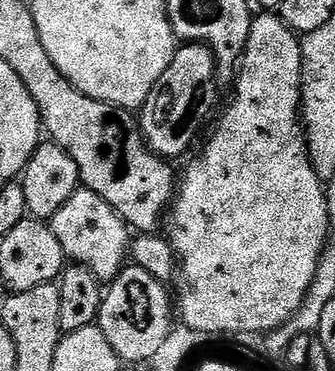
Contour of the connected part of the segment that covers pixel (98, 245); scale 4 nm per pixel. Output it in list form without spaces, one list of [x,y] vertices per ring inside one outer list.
[[[80,187],[50,221],[52,233],[62,242],[69,261],[85,267],[100,282],[110,282],[126,266],[130,256],[130,229],[100,195]]]

